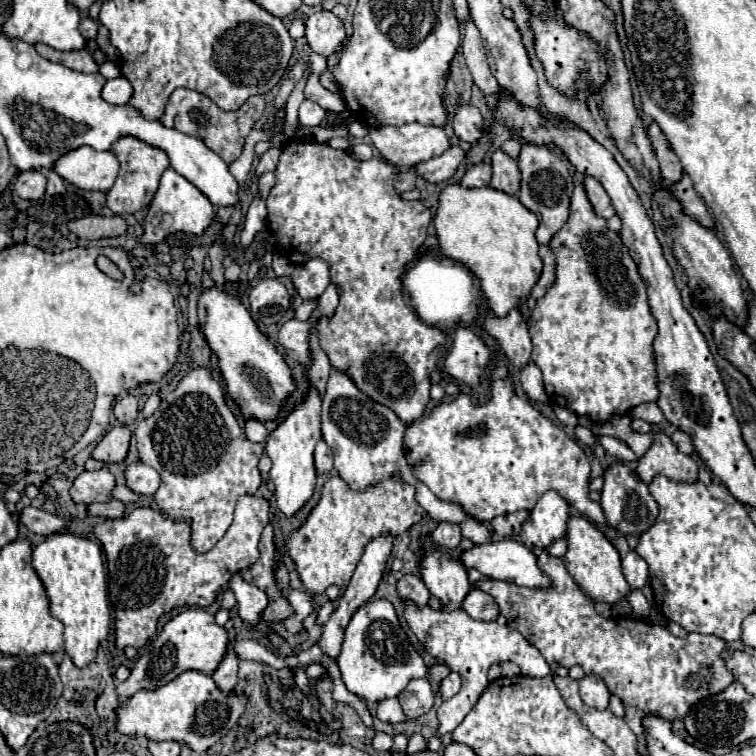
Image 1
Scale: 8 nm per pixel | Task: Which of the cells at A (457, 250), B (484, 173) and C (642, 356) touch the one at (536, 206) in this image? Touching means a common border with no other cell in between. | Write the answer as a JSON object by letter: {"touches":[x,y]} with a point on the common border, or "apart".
{"A":{"touches":[533,214]},"B":"apart","C":{"touches":[568,208]}}

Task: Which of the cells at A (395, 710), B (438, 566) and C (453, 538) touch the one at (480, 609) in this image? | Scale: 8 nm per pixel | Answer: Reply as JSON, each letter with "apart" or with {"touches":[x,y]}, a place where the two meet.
{"A":"apart","B":{"touches":[465,596]},"C":"apart"}

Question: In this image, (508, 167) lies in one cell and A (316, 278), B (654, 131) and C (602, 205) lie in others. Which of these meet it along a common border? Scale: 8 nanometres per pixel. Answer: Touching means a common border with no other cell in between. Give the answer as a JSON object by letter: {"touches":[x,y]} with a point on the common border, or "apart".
{"A":"apart","B":"apart","C":"apart"}

